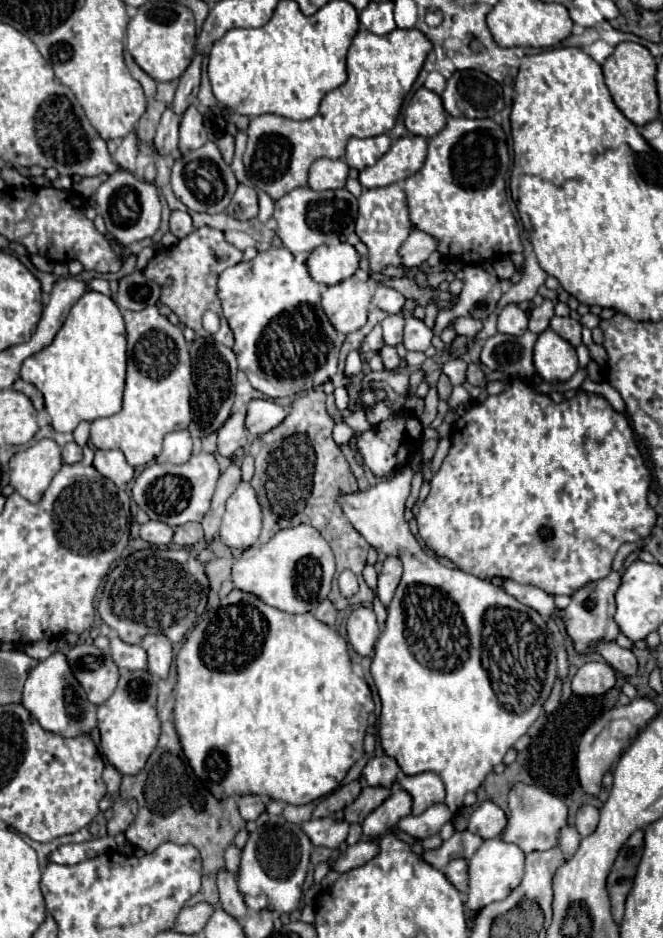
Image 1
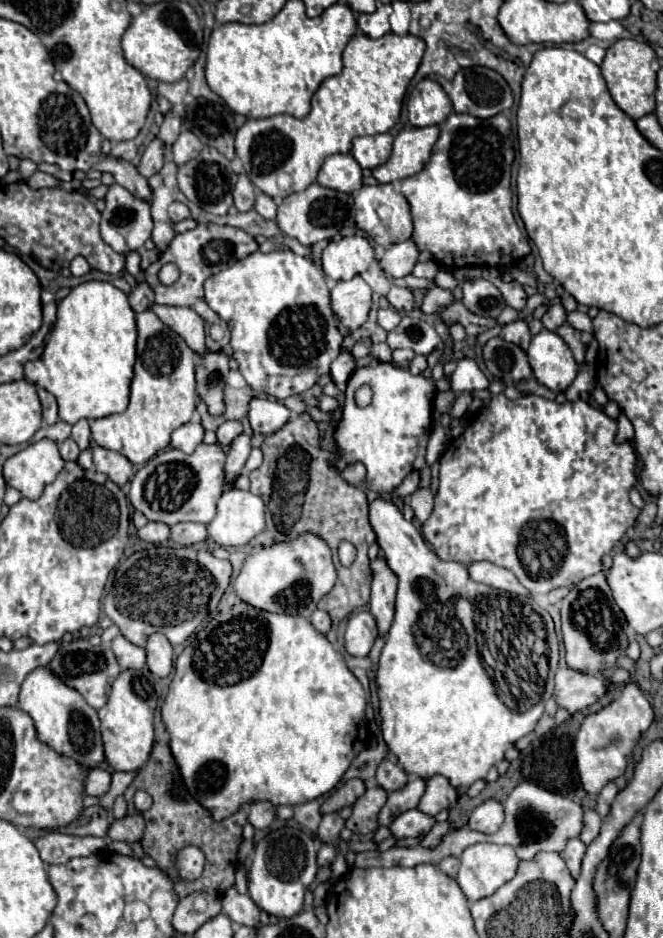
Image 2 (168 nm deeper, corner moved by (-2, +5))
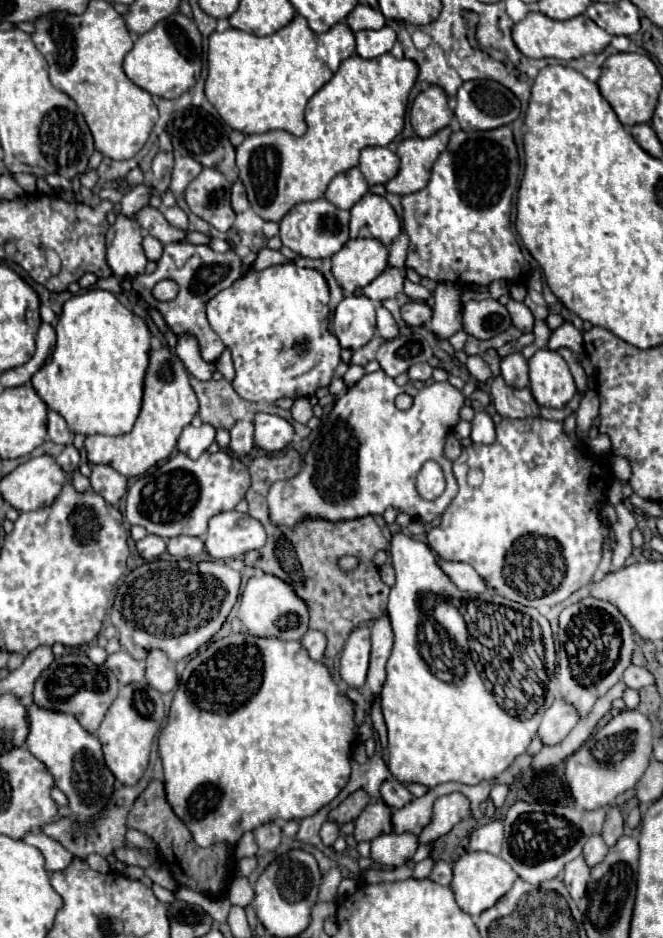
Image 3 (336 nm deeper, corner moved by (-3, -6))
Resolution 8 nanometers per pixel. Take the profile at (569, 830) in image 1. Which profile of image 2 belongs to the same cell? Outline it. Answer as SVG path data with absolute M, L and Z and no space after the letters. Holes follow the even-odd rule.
M573 837L571 841L567 841L567 845L565 845L563 853L561 853L573 877L579 877L583 853L585 853L585 845L583 845L583 841L579 841L579 837Z

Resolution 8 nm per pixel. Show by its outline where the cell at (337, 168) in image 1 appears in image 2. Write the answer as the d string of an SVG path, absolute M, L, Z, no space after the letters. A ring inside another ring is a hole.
M349 153L329 155L319 169L317 183L335 191L353 193L361 189L361 177L361 167Z

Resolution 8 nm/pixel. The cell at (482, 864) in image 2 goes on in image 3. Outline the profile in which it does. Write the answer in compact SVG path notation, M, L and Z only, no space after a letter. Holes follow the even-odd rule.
M466 852L454 862L452 872L454 872L454 878L450 888L456 896L456 904L470 916L478 916L484 910L492 908L512 888L514 880L518 878L506 860L488 852Z

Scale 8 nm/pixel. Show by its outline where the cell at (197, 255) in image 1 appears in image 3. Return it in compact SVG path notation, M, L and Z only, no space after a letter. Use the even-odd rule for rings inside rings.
M172 242L172 244L164 246L164 254L156 262L156 270L152 274L134 276L132 286L150 306L154 306L164 316L166 324L170 326L170 330L176 336L192 334L198 340L200 356L206 362L216 362L216 358L224 352L226 346L222 344L220 336L210 328L210 324L206 320L206 304L212 296L216 296L216 292L232 286L244 274L244 270L246 268L242 266L242 260L238 258L238 254L234 250L230 250L226 254L218 254L210 246L196 246L190 242ZM166 278L170 278L178 284L178 296L174 300L160 302L152 296L152 288L156 282L166 280Z

